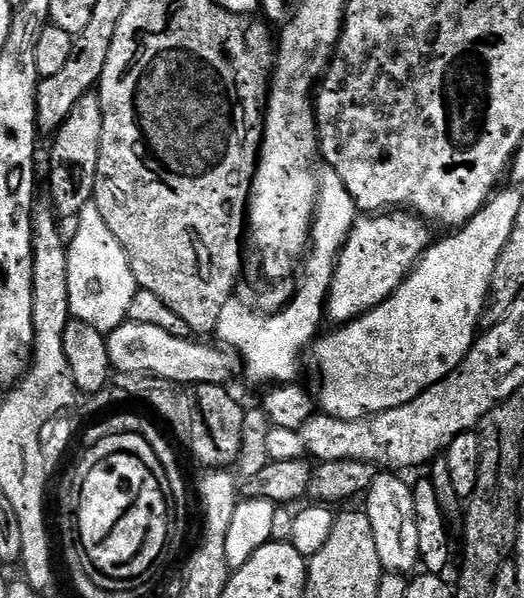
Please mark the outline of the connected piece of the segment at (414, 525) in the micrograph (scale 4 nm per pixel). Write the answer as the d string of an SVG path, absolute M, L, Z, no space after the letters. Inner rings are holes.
M392 471L377 472L374 483L369 487L366 512L370 527L374 527L374 543L378 543L378 559L390 573L411 574L412 568L420 565L418 551L418 523L414 515L413 486L403 481L403 476Z

